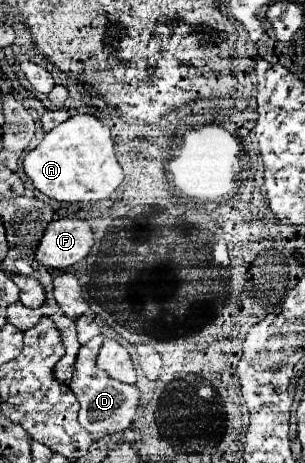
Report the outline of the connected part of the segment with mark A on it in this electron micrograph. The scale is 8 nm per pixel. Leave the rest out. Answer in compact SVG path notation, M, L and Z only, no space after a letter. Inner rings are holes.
M91 114L71 116L47 132L41 144L25 156L23 168L39 192L59 202L97 202L109 198L123 182L111 132Z

